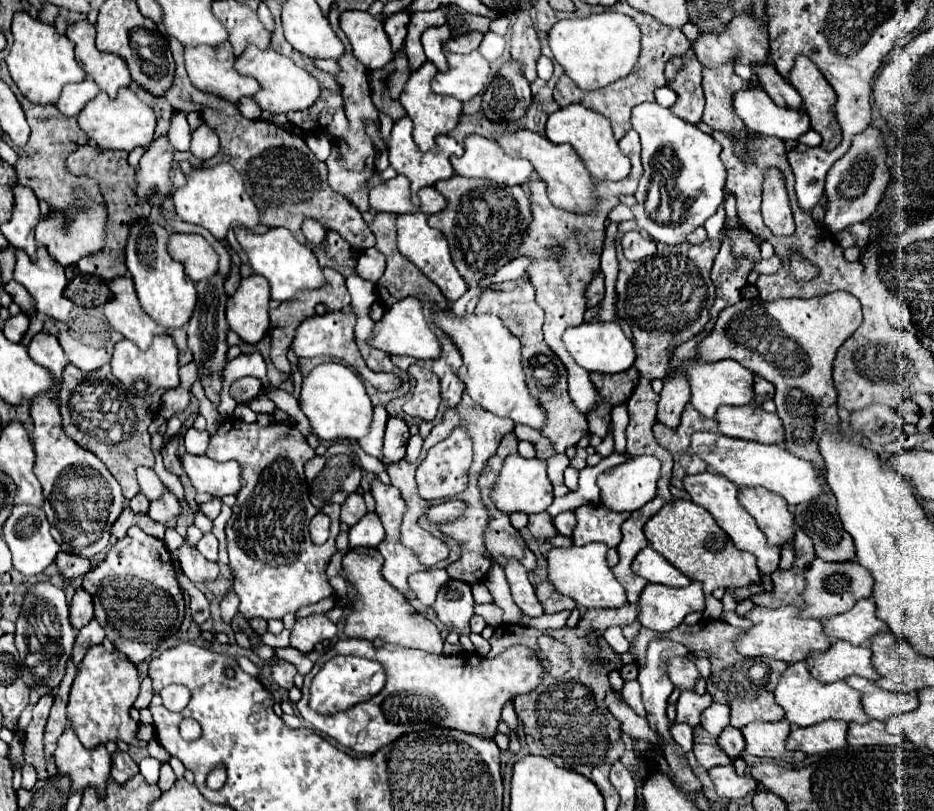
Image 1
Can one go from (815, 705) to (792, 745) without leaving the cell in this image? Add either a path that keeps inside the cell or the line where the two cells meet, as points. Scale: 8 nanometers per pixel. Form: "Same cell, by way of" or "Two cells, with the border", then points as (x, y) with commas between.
Two cells, with the border (791, 727), (810, 727), (811, 725), (816, 725), (817, 723), (822, 723), (823, 721), (829, 719), (840, 720), (840, 722), (847, 722), (848, 724)

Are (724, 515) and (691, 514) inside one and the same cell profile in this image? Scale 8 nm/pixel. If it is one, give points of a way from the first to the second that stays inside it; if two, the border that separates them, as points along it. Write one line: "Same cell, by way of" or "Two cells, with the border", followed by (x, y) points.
Two cells, with the border (691, 500), (712, 515), (717, 525), (731, 538), (737, 549), (752, 553), (756, 557), (760, 572)

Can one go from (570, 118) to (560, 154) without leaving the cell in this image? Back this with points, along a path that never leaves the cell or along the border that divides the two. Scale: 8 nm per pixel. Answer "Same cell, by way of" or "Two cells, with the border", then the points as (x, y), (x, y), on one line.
Two cells, with the border (546, 136), (553, 143), (569, 144), (573, 147), (581, 161), (585, 164), (585, 169), (594, 180)

